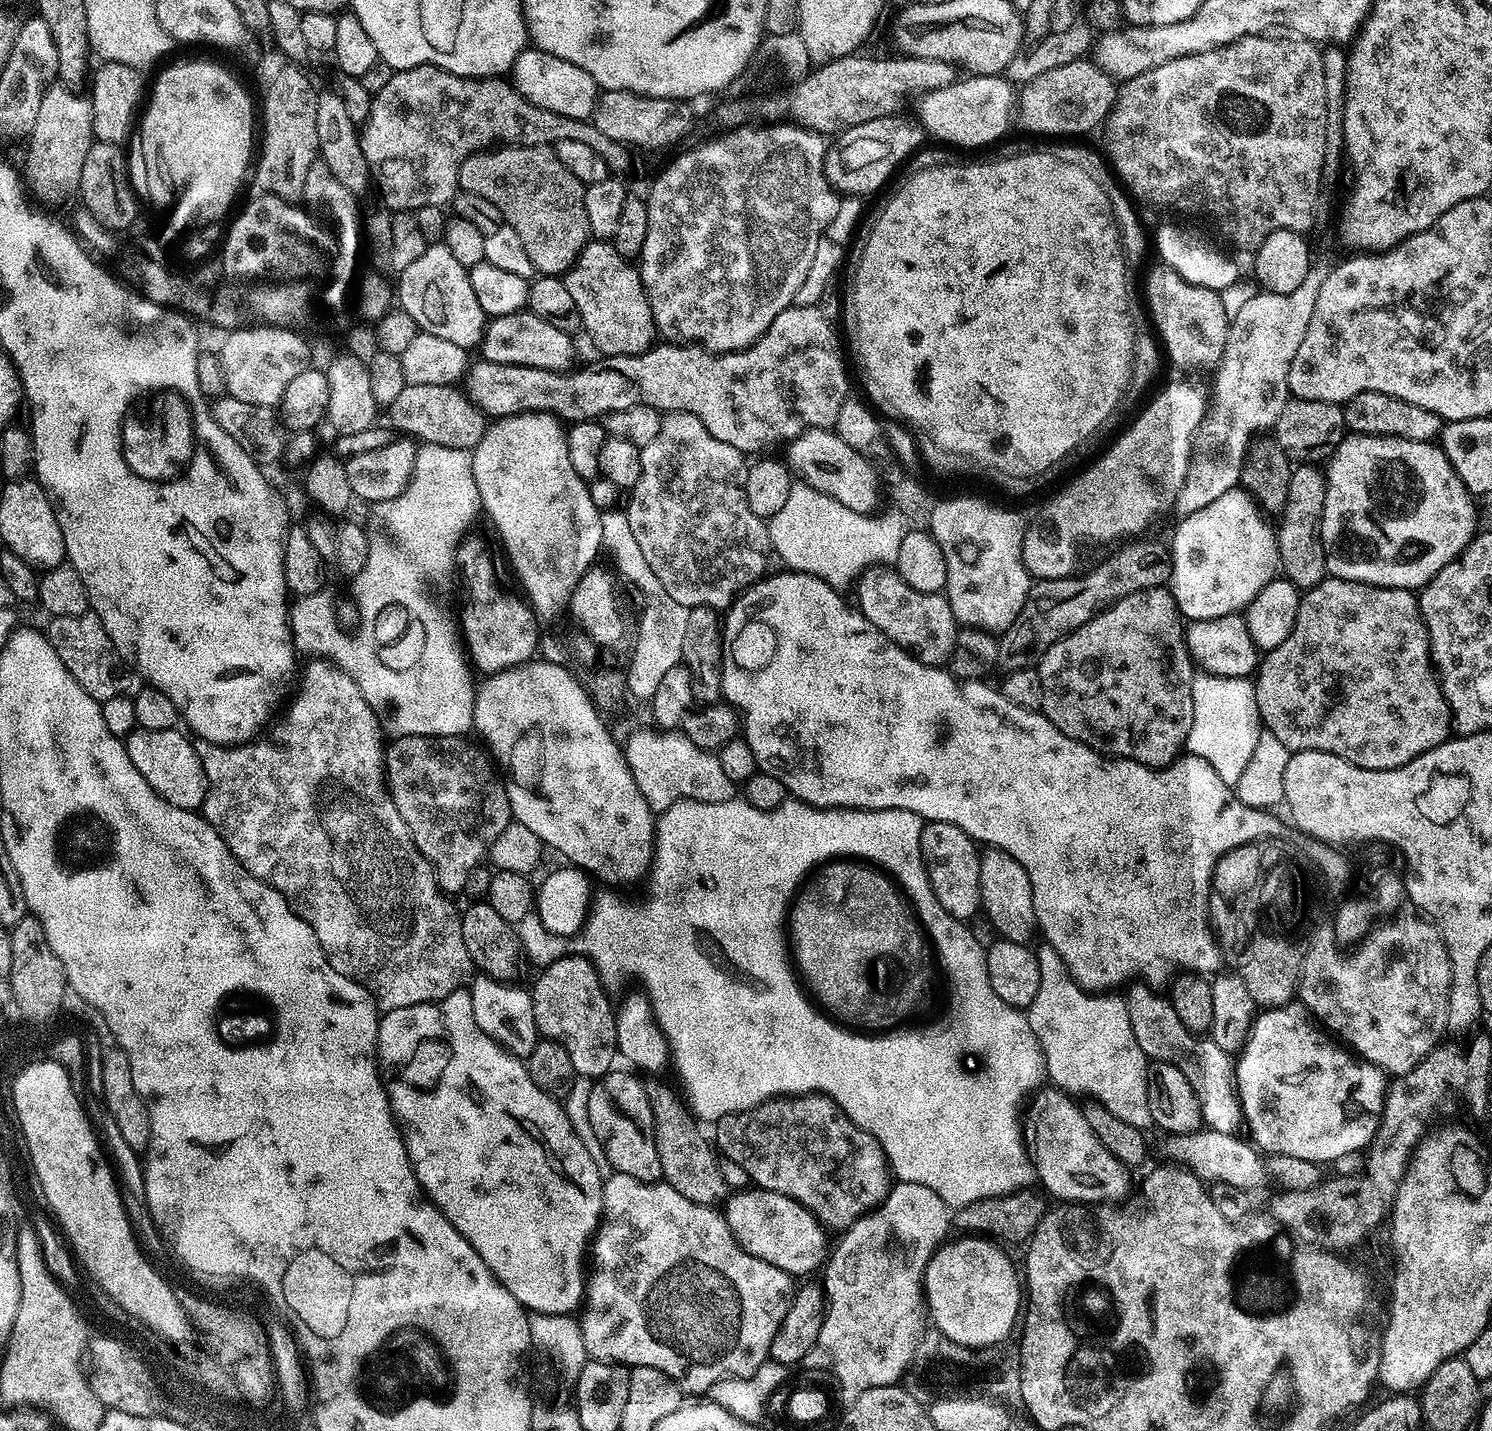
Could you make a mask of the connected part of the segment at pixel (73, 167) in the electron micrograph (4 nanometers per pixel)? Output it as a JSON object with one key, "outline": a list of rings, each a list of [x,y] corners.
{"outline":[[[53,82],[45,91],[42,106],[39,107],[37,121],[30,129],[32,141],[28,144],[28,168],[44,184],[52,188],[75,189],[82,175],[82,166],[85,165],[86,154],[94,143],[92,135],[92,101],[87,95],[79,96],[71,92],[69,85],[64,82]]]}

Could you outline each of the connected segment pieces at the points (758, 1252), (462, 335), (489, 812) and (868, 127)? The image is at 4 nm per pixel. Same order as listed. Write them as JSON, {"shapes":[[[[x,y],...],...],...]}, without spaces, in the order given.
{"shapes":[[[[752,1190],[747,1194],[735,1195],[731,1204],[732,1213],[726,1216],[728,1225],[737,1242],[747,1252],[754,1254],[754,1258],[762,1258],[770,1262],[770,1266],[778,1266],[793,1278],[806,1275],[811,1268],[823,1269],[830,1255],[829,1233],[817,1216],[808,1208],[796,1204],[794,1198]]],[[[443,242],[428,245],[422,258],[417,258],[411,266],[406,266],[406,270],[399,272],[398,280],[399,307],[414,318],[422,332],[446,338],[446,342],[454,342],[454,346],[462,346],[466,350],[479,345],[486,327],[484,311],[473,296],[468,269],[455,260],[454,254],[446,250]]],[[[400,734],[395,738],[397,740],[393,744],[391,741],[384,749],[384,775],[394,806],[398,806],[398,814],[402,814],[402,822],[406,822],[414,838],[414,846],[418,846],[420,855],[430,862],[440,891],[445,894],[463,893],[470,870],[481,867],[483,860],[480,859],[489,855],[498,834],[513,823],[504,780],[498,775],[489,753],[479,743],[471,744],[464,736]]],[[[905,114],[887,116],[886,118],[874,118],[874,122],[862,122],[862,126],[848,128],[835,137],[836,141],[828,144],[828,152],[824,156],[824,173],[832,187],[837,193],[848,198],[865,198],[871,192],[876,192],[892,176],[892,171],[907,158],[911,152],[916,152],[920,148],[920,143],[926,140],[924,125],[919,119],[912,120]]]]}

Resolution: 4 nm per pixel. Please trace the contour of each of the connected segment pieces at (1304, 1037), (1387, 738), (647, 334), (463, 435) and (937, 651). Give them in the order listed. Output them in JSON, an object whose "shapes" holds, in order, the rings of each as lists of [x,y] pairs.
{"shapes":[[[[1293,1002],[1282,1008],[1265,1008],[1253,1019],[1248,1040],[1234,1064],[1234,1085],[1247,1135],[1261,1153],[1269,1157],[1302,1158],[1323,1165],[1324,1160],[1340,1160],[1359,1148],[1367,1149],[1372,1143],[1384,1107],[1386,1074],[1341,1047],[1327,1031],[1317,1027],[1303,1004]]],[[[1328,576],[1321,584],[1307,589],[1300,597],[1298,618],[1286,642],[1263,653],[1260,666],[1254,673],[1254,683],[1261,725],[1270,734],[1274,734],[1291,753],[1325,752],[1338,758],[1346,758],[1346,762],[1362,766],[1366,770],[1390,770],[1400,768],[1406,762],[1434,750],[1450,736],[1450,713],[1432,667],[1432,657],[1428,650],[1428,631],[1420,616],[1420,601],[1417,593],[1407,588],[1378,588],[1375,584],[1359,584],[1353,580]]],[[[595,238],[589,239],[588,245],[576,255],[575,263],[562,276],[566,290],[574,297],[574,306],[578,306],[578,314],[583,331],[588,331],[594,347],[605,356],[637,356],[653,347],[654,325],[652,311],[648,305],[648,296],[644,292],[644,283],[640,280],[640,269],[629,257],[618,254],[611,242]]],[[[408,384],[402,390],[402,394],[398,394],[398,398],[394,398],[394,402],[387,405],[386,412],[392,419],[393,425],[391,424],[391,427],[396,432],[398,430],[405,437],[415,438],[424,444],[437,444],[447,448],[466,448],[469,450],[475,448],[476,443],[482,439],[490,423],[489,417],[485,415],[483,409],[472,403],[467,395],[456,386],[414,386]]],[[[884,566],[867,568],[865,572],[861,572],[855,581],[855,588],[855,603],[861,614],[874,622],[874,626],[878,626],[878,630],[882,630],[886,638],[917,656],[923,664],[947,665],[958,631],[947,595],[914,590],[899,574]]]]}

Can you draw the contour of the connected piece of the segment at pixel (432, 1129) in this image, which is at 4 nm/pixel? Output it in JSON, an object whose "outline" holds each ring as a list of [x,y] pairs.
{"outline":[[[467,987],[459,988],[454,994],[450,994],[446,999],[435,1004],[415,1004],[414,1006],[406,1006],[402,1010],[390,1010],[383,1013],[380,1018],[380,1029],[378,1030],[378,1038],[376,1039],[376,1050],[378,1060],[385,1069],[392,1068],[392,1072],[396,1076],[405,1076],[408,1080],[388,1080],[386,1087],[388,1089],[388,1101],[392,1104],[392,1112],[395,1114],[397,1121],[406,1129],[406,1139],[404,1145],[408,1151],[408,1157],[412,1163],[414,1174],[418,1178],[421,1190],[424,1195],[443,1212],[444,1217],[451,1222],[454,1230],[458,1230],[458,1234],[462,1234],[462,1238],[466,1238],[466,1242],[470,1242],[470,1246],[474,1246],[474,1250],[478,1254],[478,1258],[482,1258],[482,1262],[486,1262],[486,1266],[494,1275],[502,1282],[502,1286],[506,1286],[506,1290],[510,1290],[510,1294],[514,1294],[514,1298],[518,1298],[518,1302],[529,1313],[541,1312],[542,1314],[552,1314],[554,1316],[566,1316],[575,1313],[585,1303],[586,1300],[586,1268],[584,1272],[584,1260],[586,1264],[586,1253],[589,1251],[590,1245],[596,1235],[596,1230],[600,1226],[600,1221],[604,1214],[604,1182],[605,1177],[598,1170],[598,1166],[594,1166],[594,1158],[590,1158],[590,1153],[582,1144],[578,1134],[574,1132],[573,1126],[567,1118],[566,1110],[563,1103],[556,1100],[550,1094],[546,1094],[538,1086],[534,1086],[534,1078],[530,1078],[528,1073],[528,1065],[521,1057],[508,1052],[494,1038],[490,1038],[478,1026],[478,1022],[474,1022],[474,1006],[472,1005],[472,994]]]}

